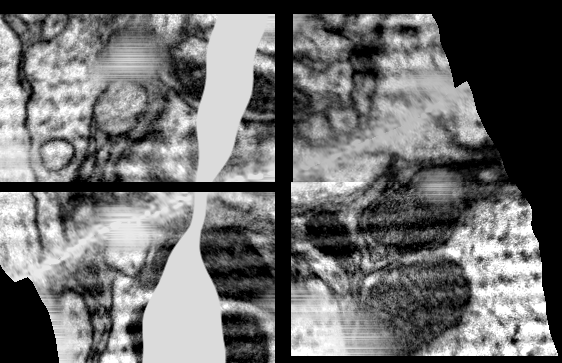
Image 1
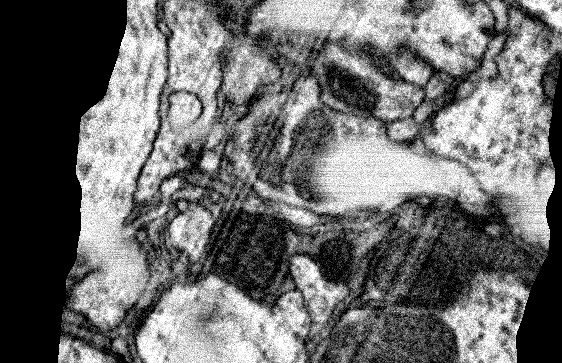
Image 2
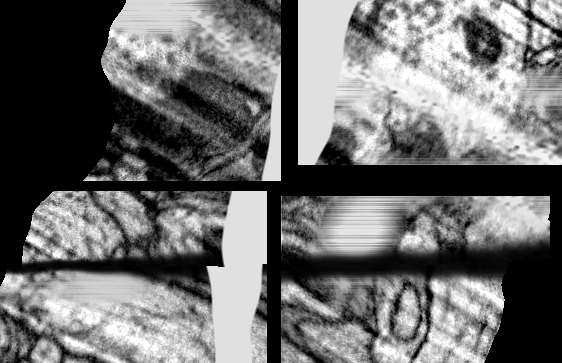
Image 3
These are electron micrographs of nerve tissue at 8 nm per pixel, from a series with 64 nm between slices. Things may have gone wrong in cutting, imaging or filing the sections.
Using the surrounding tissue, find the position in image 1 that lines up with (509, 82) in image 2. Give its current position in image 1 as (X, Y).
(421, 36)

